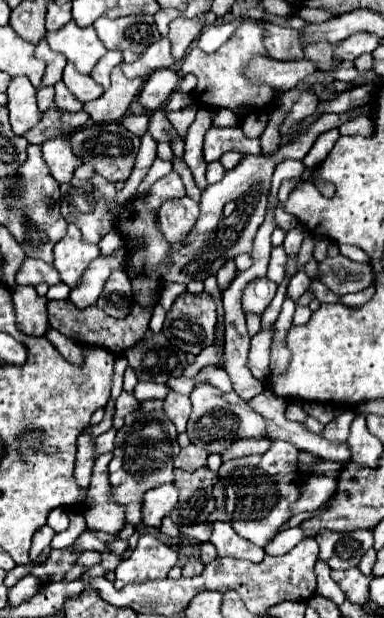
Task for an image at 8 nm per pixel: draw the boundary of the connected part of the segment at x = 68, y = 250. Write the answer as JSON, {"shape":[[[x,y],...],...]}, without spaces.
{"shape":[[[71,223],[67,235],[55,245],[53,257],[61,281],[73,289],[79,283],[83,271],[89,267],[89,263],[99,257],[99,247],[85,243],[81,239],[81,231]]]}

